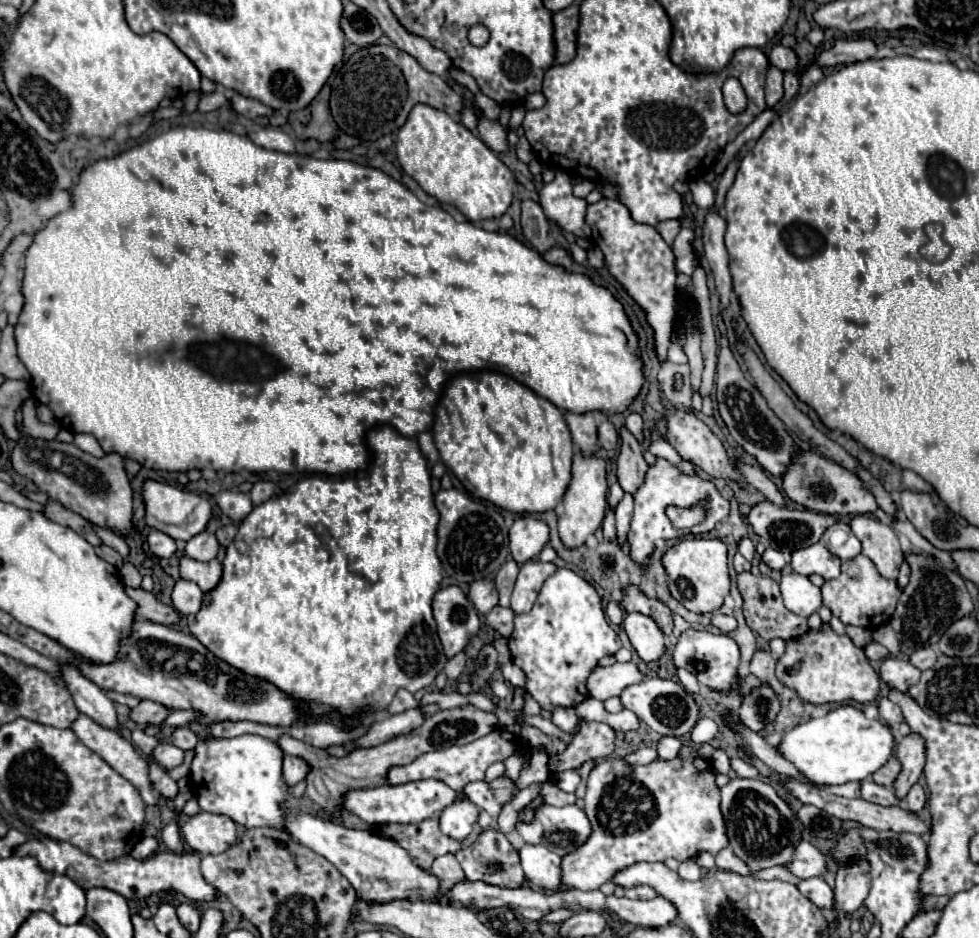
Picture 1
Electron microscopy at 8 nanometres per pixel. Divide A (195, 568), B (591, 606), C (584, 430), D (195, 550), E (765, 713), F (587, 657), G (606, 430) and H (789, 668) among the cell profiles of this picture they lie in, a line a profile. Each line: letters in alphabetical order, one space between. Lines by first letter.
A
B F
C
D
E
G
H

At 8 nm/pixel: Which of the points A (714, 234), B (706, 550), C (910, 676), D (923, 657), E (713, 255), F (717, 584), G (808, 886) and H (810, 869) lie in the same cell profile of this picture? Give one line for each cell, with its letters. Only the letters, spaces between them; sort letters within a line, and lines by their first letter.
A E
B F
C
D
G
H

